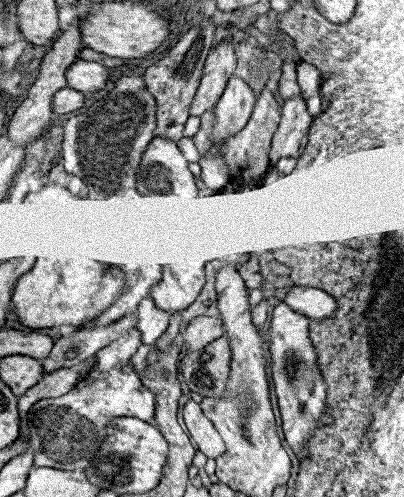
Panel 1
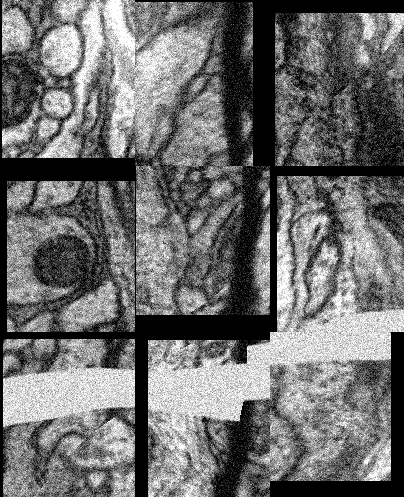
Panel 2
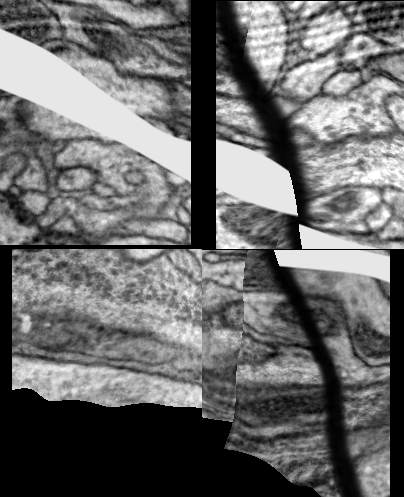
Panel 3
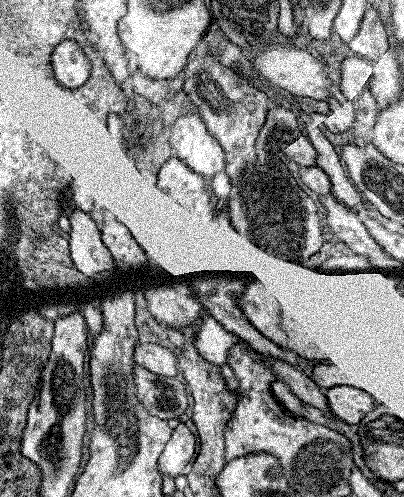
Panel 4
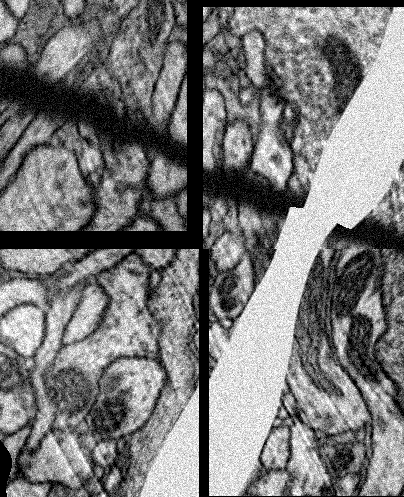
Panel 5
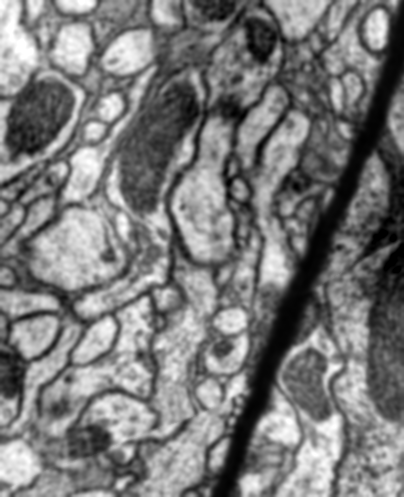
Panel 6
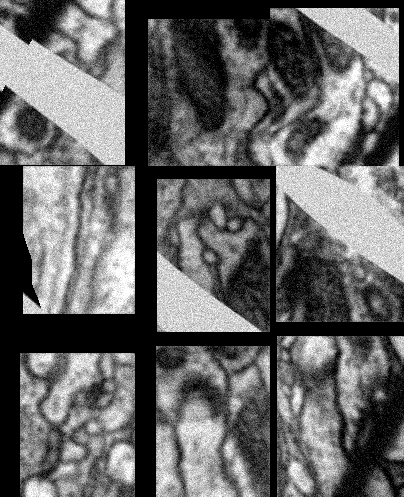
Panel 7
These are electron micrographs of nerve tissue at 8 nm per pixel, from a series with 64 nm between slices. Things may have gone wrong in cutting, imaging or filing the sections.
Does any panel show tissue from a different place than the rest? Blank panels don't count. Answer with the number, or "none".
none

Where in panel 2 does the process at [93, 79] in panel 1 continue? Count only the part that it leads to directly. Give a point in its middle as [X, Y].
[57, 103]

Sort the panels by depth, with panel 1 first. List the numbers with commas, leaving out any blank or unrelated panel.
1, 4, 5, 6, 7, 3, 2

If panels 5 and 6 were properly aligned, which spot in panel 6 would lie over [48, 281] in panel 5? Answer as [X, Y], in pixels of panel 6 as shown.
[76, 300]

